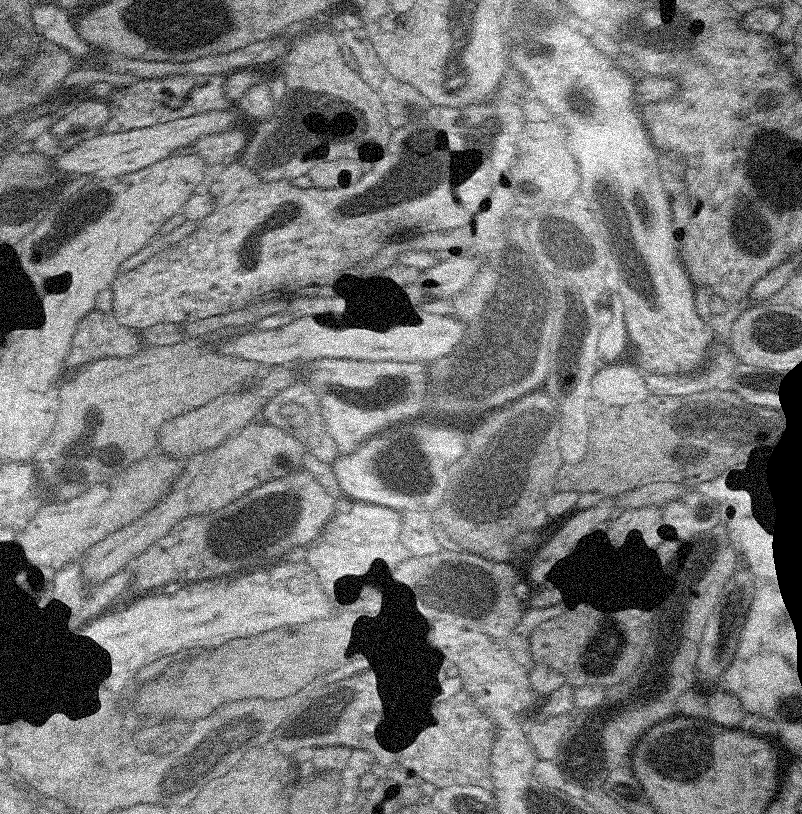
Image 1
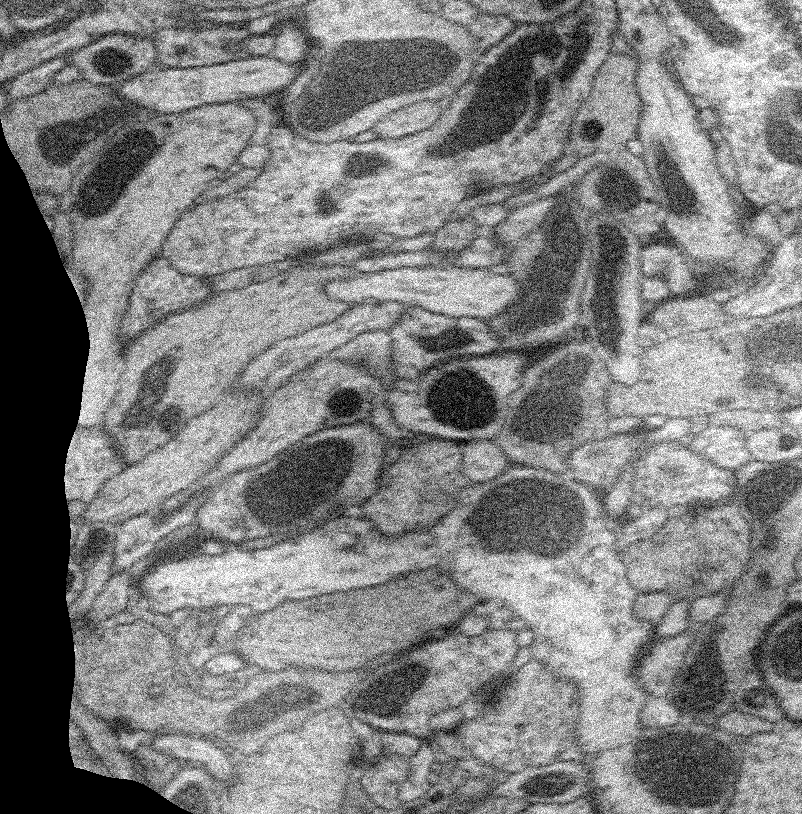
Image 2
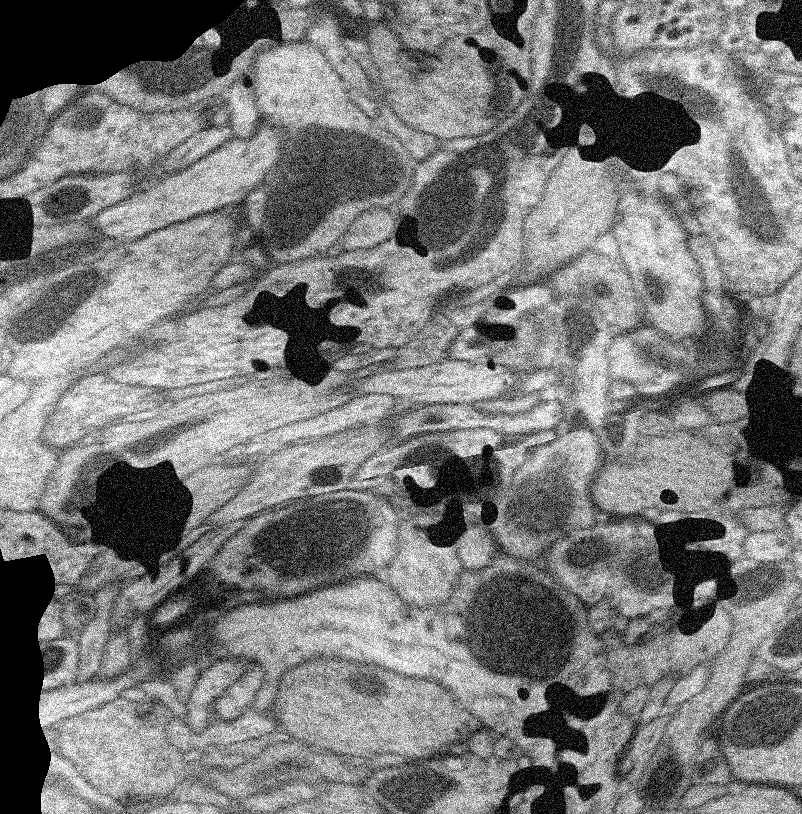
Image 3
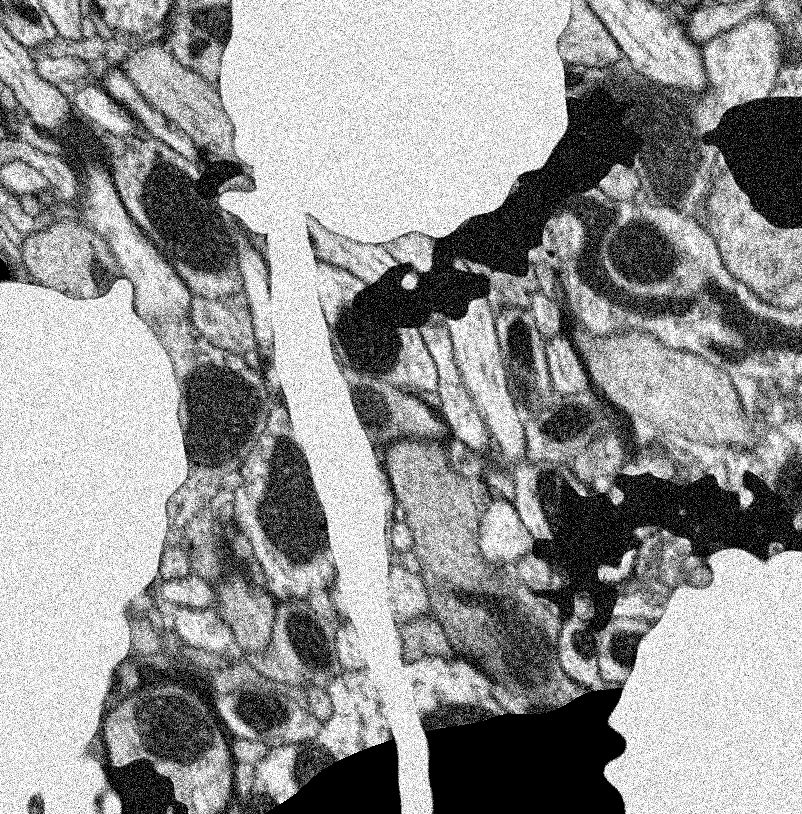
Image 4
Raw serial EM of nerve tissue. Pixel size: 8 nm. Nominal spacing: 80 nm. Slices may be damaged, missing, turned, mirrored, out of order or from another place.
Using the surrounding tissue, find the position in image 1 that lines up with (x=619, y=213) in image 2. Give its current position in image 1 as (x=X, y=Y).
(x=575, y=269)

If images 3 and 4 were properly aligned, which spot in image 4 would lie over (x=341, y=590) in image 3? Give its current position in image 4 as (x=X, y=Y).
(x=156, y=250)

